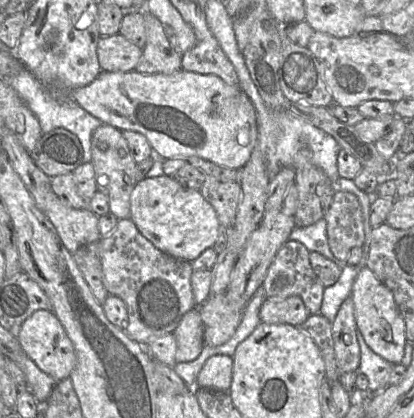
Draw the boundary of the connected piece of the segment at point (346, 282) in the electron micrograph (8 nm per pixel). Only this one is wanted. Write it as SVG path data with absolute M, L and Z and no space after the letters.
M370 235L362 246L362 258L359 264L349 265L342 263L341 275L337 282L324 289L320 314L333 320L345 299L351 297L352 287L358 272L365 266L369 253Z

